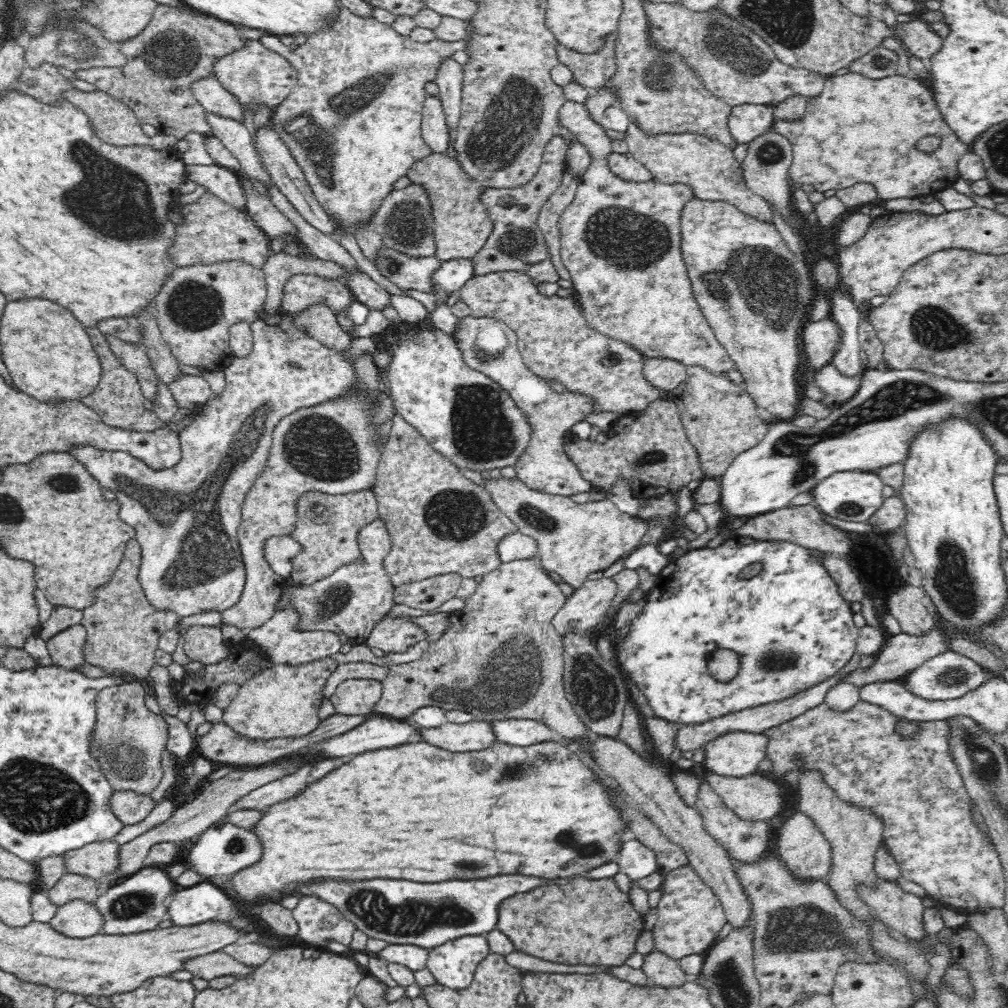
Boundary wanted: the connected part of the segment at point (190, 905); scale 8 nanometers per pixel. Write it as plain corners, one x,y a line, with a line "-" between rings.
208,881
188,888
178,888
168,901
168,916
174,925
182,927
202,924
206,920
222,920
240,927
241,930
252,930
251,922
243,918
243,914
234,902
234,897
224,887
218,887

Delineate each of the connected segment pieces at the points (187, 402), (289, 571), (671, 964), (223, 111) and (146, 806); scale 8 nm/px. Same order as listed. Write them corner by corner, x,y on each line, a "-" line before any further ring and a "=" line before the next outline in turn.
178,373
169,387
179,407
198,408
211,398
208,381
202,374
=
292,535
272,536
264,546
264,555
269,566
280,576
287,578
293,574
293,561
302,550
302,543
296,541
=
660,951
650,952
644,956
644,967
649,984
664,988
680,988
687,983
686,974
678,961
=
215,76
198,78
192,82
191,90
194,97
203,106
205,111
218,113
234,120
244,120
244,113
241,111
235,98
228,93
=
113,789
107,803
123,825
140,822
143,818
146,818
146,815
156,804
152,801
150,795
116,789

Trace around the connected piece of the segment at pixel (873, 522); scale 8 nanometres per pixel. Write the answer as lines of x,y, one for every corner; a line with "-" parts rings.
898,494
886,498
882,506
866,521
874,532
887,533
902,528
906,509

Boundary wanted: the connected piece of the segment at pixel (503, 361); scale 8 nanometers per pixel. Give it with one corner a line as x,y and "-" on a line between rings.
468,315
458,319
453,337
462,352
465,363
498,383
525,413
532,432
527,450
515,467
517,478
530,489
545,494
571,497
590,492
592,485
586,482
570,458
566,457
564,434
588,412
595,412
591,400
583,394
570,392
560,395
552,391
547,380
536,376
516,351
516,336
507,326
490,317

